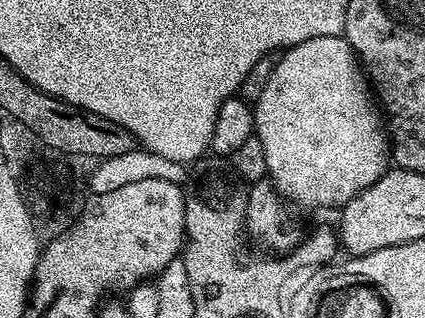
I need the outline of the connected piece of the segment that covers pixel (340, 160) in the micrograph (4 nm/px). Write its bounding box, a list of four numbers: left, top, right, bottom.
[253,35,392,208]

